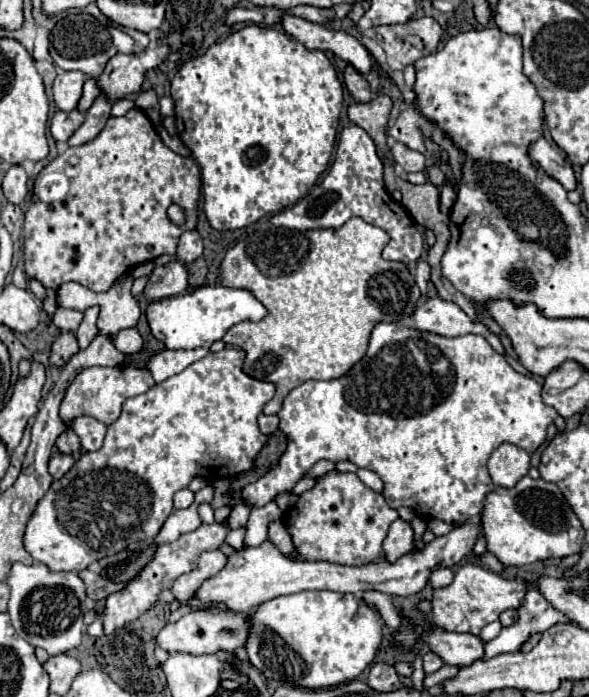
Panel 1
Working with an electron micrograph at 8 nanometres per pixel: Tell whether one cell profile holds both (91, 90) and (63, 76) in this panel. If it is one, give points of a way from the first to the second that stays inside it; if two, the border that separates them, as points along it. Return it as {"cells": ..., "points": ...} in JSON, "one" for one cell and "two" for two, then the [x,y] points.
{"cells":"two","points":[[77,109],[78,103],[82,97],[83,86],[87,77]]}

